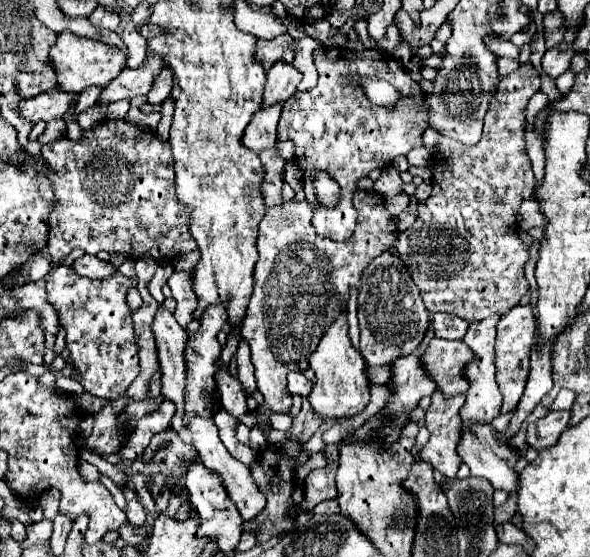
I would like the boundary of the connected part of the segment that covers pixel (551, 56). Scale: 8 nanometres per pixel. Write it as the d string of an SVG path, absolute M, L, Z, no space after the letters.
M559 44L551 50L545 52L543 60L541 60L541 70L551 76L553 80L557 80L571 64L571 58L573 58L573 46L571 44Z

